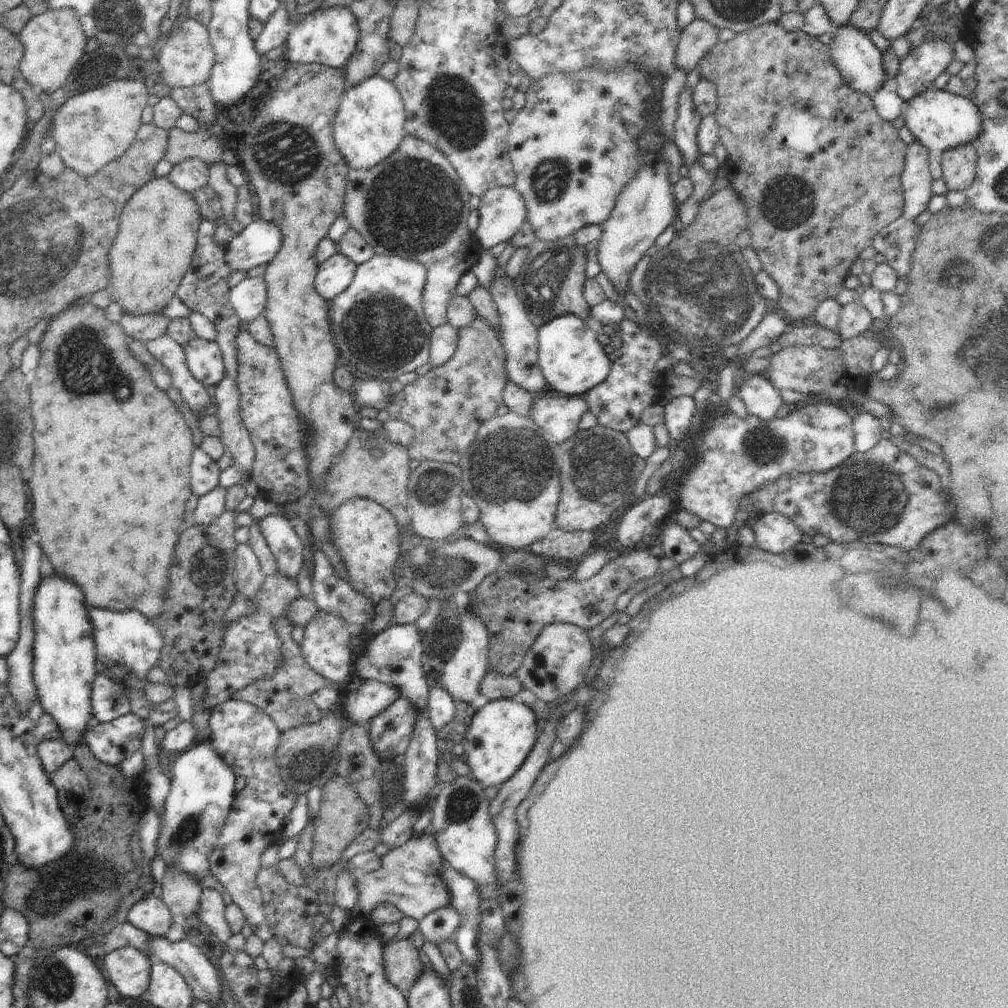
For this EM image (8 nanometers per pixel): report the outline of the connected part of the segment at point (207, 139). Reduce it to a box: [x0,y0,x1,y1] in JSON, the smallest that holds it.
[163,126,224,166]

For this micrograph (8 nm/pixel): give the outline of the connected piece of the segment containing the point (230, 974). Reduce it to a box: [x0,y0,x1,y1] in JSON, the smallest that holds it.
[220,949,258,1000]

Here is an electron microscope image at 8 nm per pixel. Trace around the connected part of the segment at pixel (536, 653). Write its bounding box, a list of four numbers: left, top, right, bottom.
[514,624,595,702]

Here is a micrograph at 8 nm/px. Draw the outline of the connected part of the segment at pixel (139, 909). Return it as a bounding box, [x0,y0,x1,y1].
[127,895,175,937]

